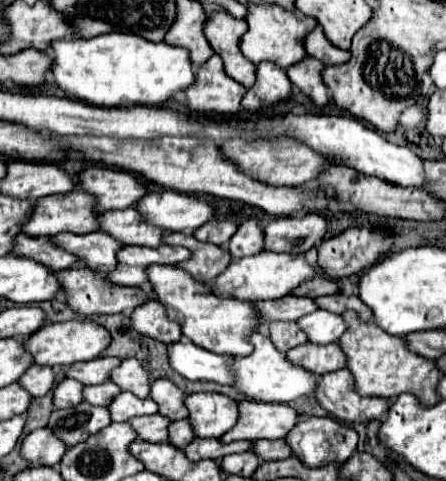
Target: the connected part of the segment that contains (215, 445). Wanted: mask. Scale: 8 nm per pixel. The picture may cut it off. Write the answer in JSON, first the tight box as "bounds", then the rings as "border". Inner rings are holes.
{"bounds":[184,438,252,462],"border":[[[194,438],[186,448],[184,454],[188,456],[188,460],[198,462],[204,458],[212,458],[212,460],[222,460],[222,456],[226,454],[234,454],[234,452],[246,452],[250,450],[252,442],[242,440],[242,442],[230,442],[230,444],[222,444],[218,438]]]}

